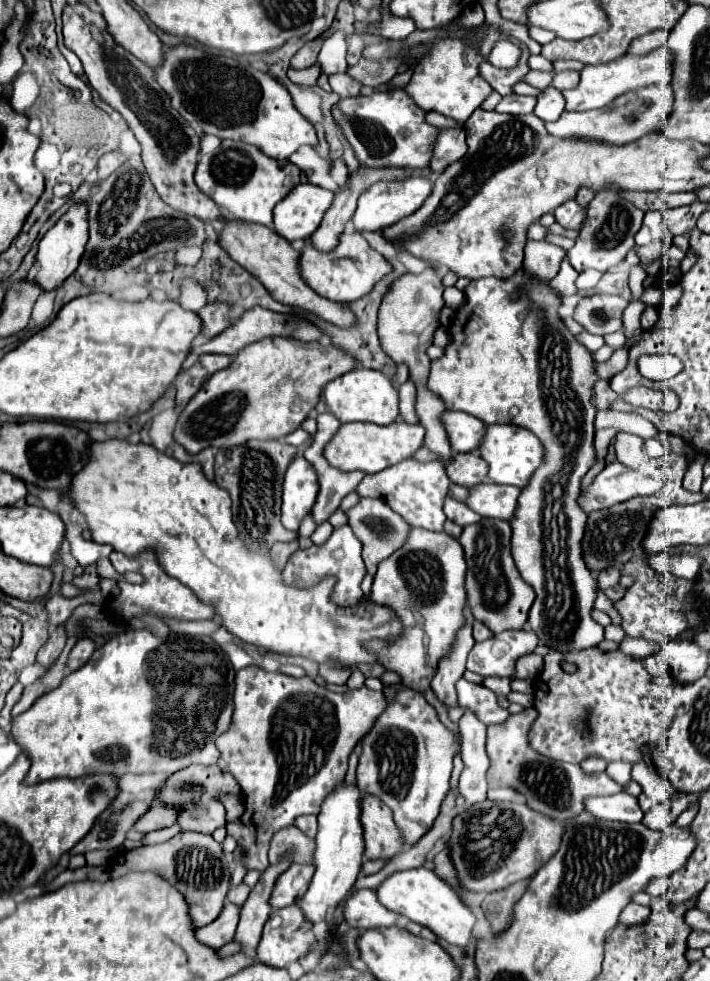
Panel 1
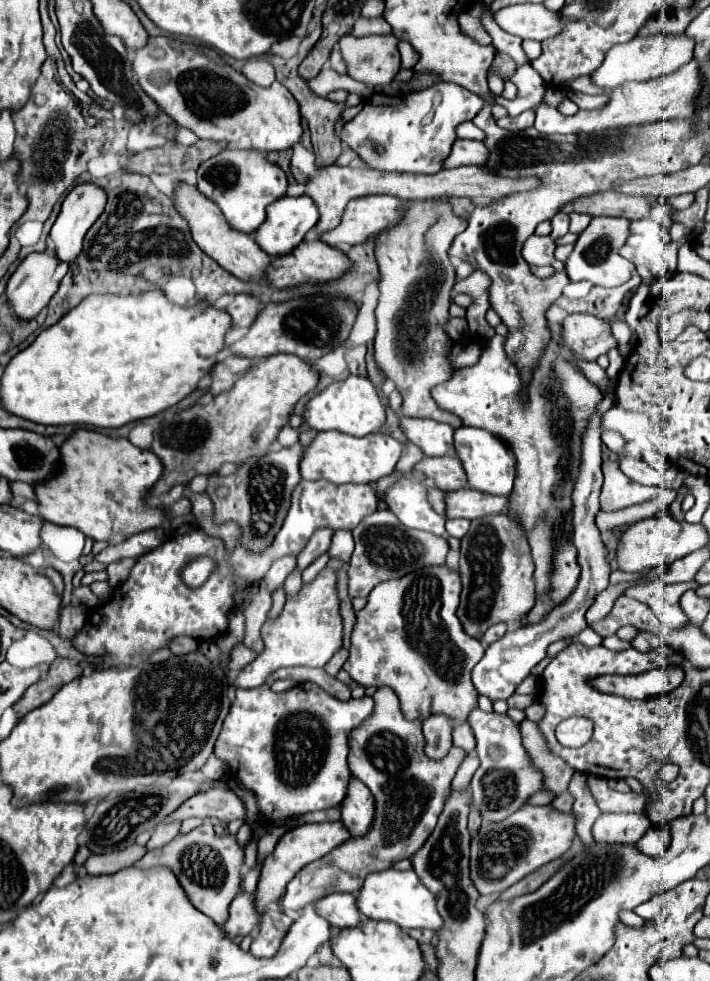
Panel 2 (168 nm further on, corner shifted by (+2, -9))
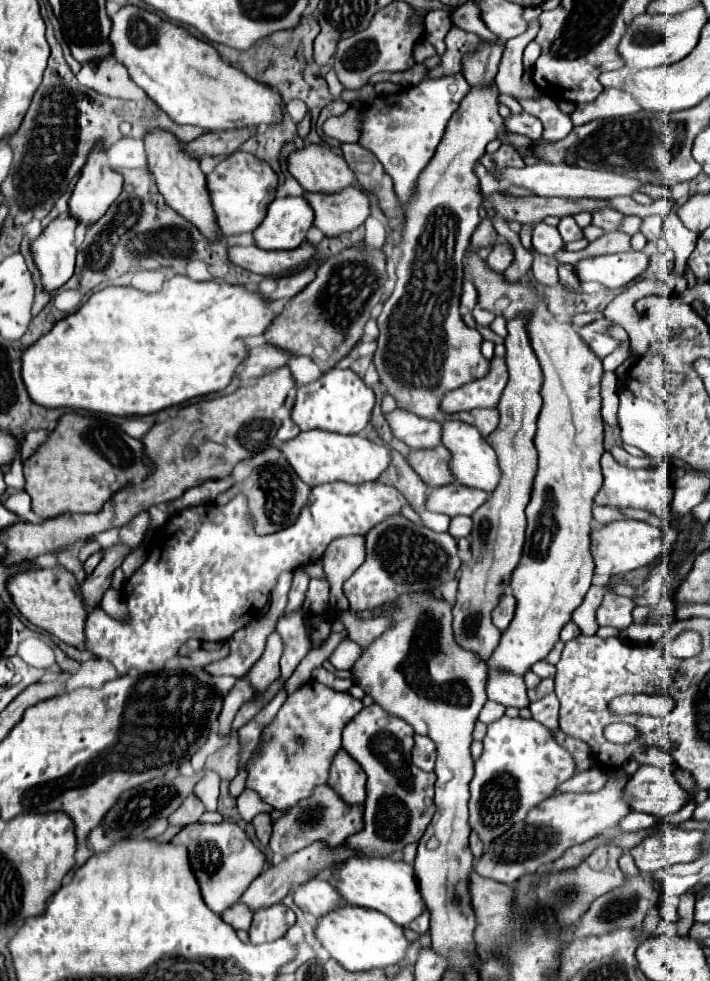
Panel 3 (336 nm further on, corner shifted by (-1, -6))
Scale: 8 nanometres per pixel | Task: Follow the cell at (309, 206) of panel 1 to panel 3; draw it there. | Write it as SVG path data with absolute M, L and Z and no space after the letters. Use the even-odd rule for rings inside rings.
M304 197L274 199L262 225L254 231L254 243L266 251L296 249L314 223L314 211Z

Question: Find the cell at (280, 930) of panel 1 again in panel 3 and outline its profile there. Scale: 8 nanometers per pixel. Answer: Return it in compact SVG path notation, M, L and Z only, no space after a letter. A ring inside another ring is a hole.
M278 903L268 909L258 909L254 913L254 921L250 927L250 943L260 945L260 943L270 943L282 937L296 921L296 915L292 909L286 905Z

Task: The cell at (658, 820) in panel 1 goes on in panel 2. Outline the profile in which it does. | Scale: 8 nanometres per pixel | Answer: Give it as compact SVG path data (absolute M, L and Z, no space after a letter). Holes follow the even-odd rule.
M651 826L635 846L639 852L643 852L651 858L661 858L665 854L665 850L669 848L669 844L671 844L671 828L669 826L665 826L665 828Z

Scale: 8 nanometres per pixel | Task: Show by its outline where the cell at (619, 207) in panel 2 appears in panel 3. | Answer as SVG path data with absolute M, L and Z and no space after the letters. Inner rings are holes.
M494 193L488 201L484 201L484 207L486 209L494 207L508 221L536 225L548 215L564 217L580 211L596 213L604 207L610 207L610 203L602 199L568 199L568 197L536 197L536 195L510 197L510 195Z

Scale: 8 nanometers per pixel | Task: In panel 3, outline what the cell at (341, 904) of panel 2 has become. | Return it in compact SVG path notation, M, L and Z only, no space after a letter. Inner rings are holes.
M316 877L316 879L310 879L306 885L302 885L294 893L294 903L306 913L322 917L330 911L340 909L344 899L336 893L336 889L330 881Z

